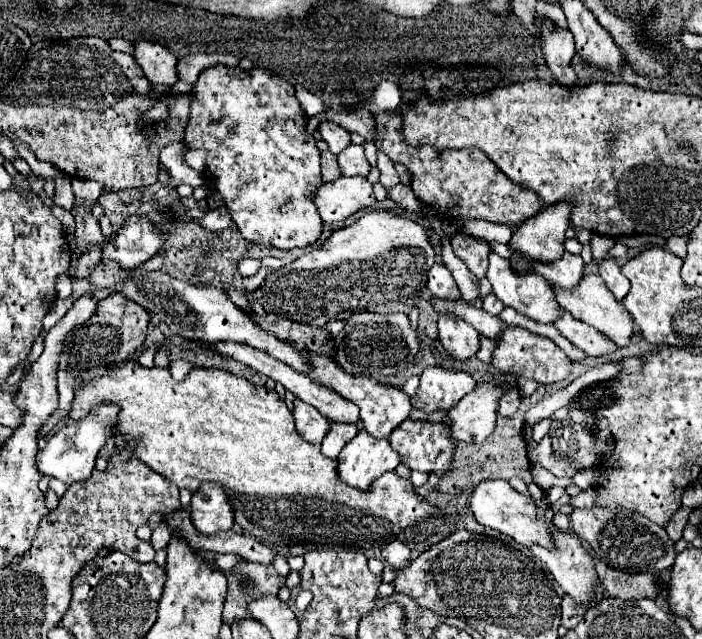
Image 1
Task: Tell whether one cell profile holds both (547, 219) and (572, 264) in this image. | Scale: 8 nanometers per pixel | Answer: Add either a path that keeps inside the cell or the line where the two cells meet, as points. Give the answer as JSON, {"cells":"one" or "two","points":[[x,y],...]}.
{"cells":"two","points":[[534,272],[533,265],[535,263],[552,263],[553,261],[558,261],[566,252]]}

